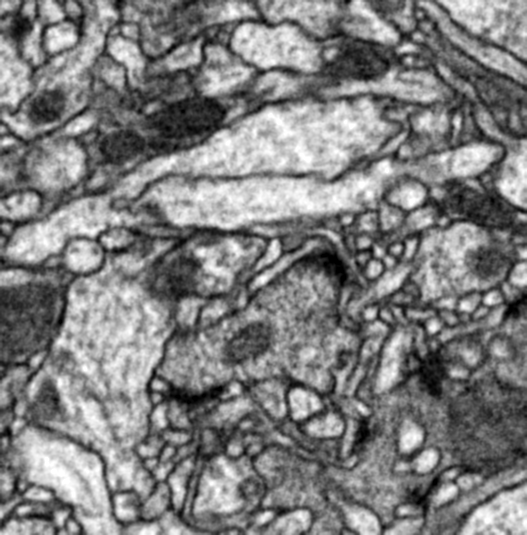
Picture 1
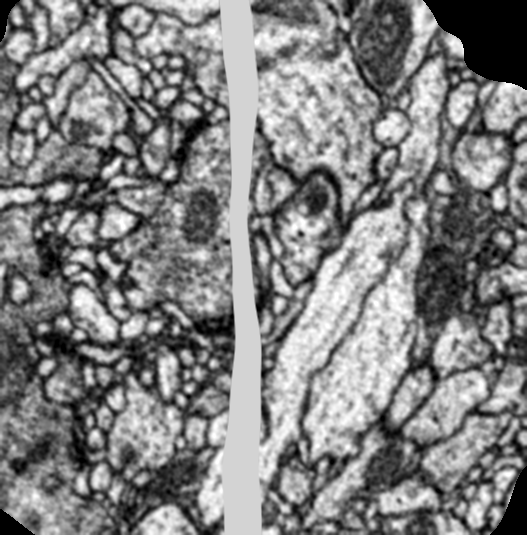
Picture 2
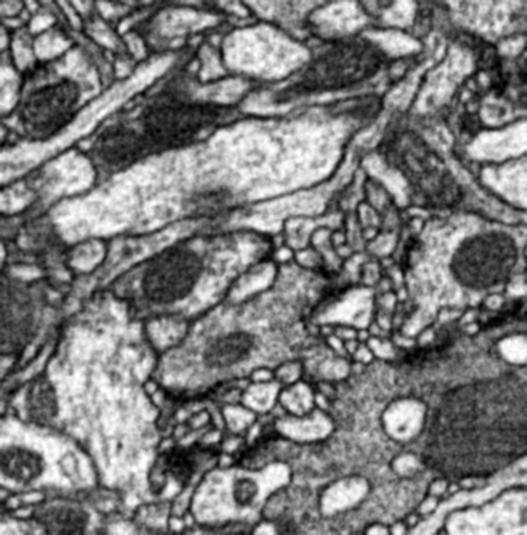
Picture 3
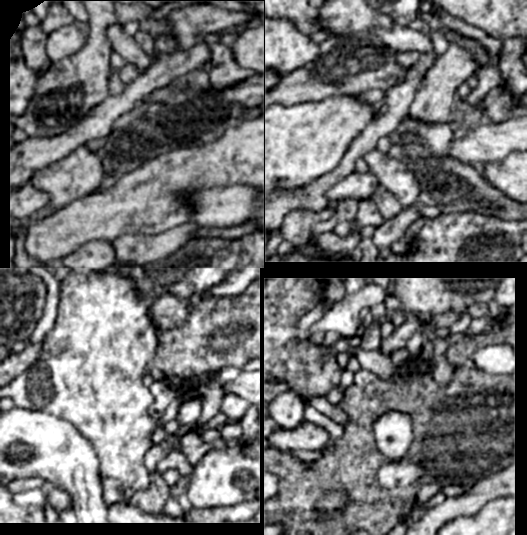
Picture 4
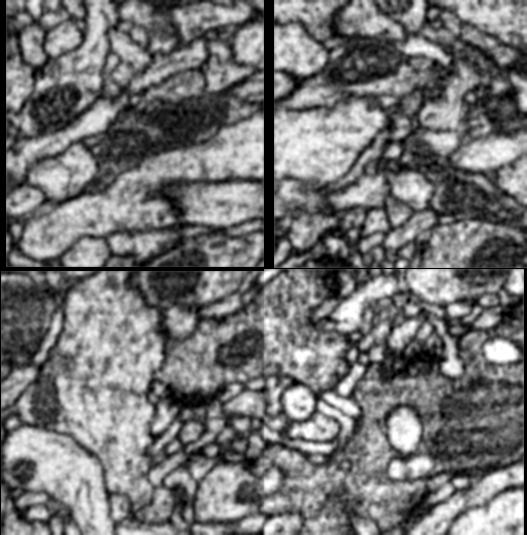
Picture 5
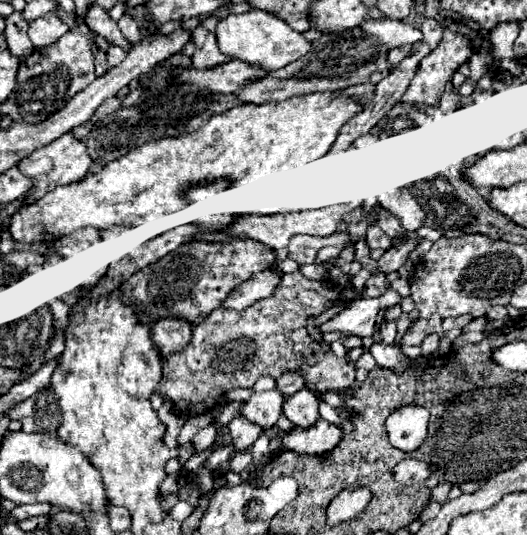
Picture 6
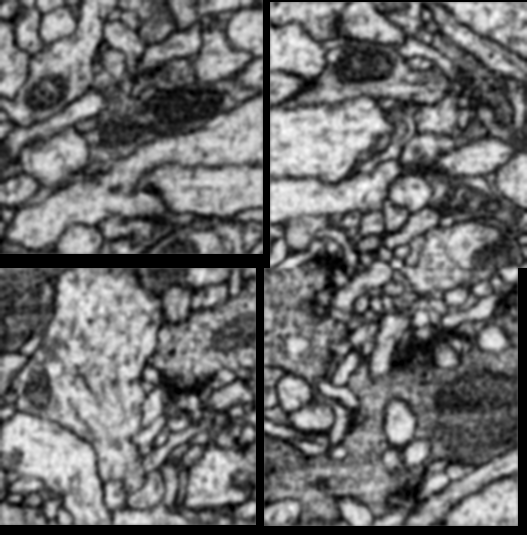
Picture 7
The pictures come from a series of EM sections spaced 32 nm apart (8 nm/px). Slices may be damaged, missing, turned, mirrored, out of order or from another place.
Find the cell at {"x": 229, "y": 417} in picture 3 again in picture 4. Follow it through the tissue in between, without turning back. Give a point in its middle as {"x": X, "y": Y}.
{"x": 236, "y": 409}

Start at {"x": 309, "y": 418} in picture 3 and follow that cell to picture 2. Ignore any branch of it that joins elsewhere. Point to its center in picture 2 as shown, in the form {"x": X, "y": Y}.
{"x": 82, "y": 232}

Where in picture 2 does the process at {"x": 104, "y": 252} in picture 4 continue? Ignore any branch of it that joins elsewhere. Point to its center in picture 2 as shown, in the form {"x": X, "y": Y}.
{"x": 390, "y": 126}

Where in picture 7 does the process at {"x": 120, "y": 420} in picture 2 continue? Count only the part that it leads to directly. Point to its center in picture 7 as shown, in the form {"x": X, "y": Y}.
{"x": 472, "y": 259}

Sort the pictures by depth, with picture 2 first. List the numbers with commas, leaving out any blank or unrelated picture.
2, 1, 7, 5, 4, 6, 3

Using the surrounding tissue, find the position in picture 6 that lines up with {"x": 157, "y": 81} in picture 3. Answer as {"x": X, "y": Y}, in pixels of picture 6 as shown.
{"x": 151, "y": 66}

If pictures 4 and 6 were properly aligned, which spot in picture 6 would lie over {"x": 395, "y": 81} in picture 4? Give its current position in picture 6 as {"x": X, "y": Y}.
{"x": 389, "y": 75}

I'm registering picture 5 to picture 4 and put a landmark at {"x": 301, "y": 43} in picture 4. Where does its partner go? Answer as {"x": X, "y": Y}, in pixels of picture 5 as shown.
{"x": 310, "y": 49}

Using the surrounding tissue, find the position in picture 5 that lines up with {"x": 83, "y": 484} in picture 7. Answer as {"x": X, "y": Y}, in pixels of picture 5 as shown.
{"x": 91, "y": 498}

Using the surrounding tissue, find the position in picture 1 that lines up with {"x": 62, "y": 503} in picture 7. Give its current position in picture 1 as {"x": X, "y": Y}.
{"x": 70, "y": 514}

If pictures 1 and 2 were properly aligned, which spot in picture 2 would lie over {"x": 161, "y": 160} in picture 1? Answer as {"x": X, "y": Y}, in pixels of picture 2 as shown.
{"x": 423, "y": 245}

